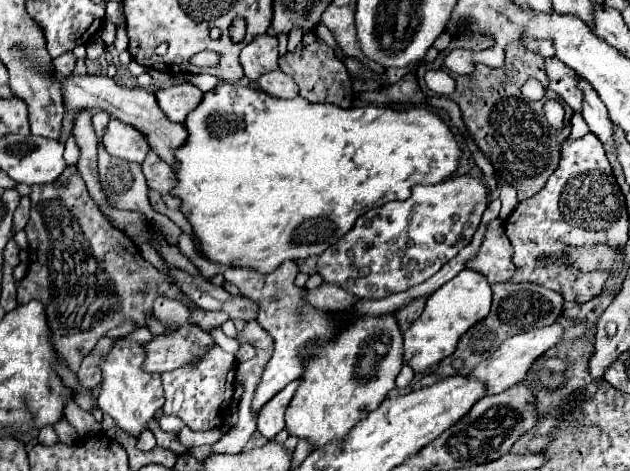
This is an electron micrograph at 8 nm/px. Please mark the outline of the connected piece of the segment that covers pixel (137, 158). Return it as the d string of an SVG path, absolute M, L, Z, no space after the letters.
M110 118L102 136L102 146L106 148L108 154L128 162L138 162L138 164L142 164L148 154L146 138L140 136L138 130L134 130L132 126L116 118Z

